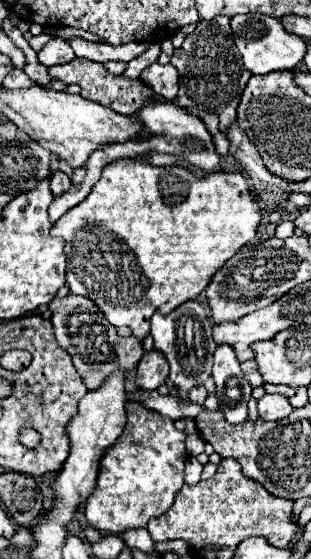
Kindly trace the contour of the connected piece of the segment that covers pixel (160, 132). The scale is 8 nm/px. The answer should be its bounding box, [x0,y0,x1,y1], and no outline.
[49,102,221,222]

